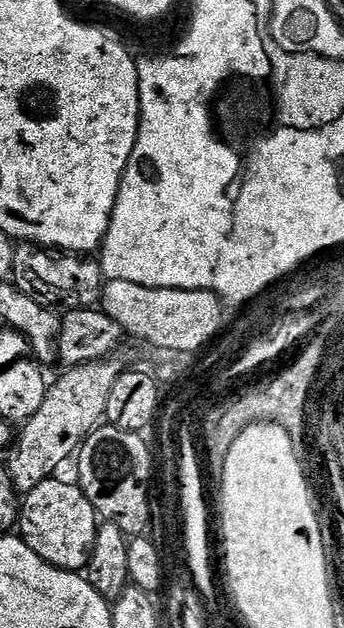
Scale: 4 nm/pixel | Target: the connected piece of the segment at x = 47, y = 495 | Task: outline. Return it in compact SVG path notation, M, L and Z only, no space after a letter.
M59 480L37 483L37 487L22 498L17 533L45 563L58 569L83 571L90 563L100 522L93 503L89 503L78 484Z

